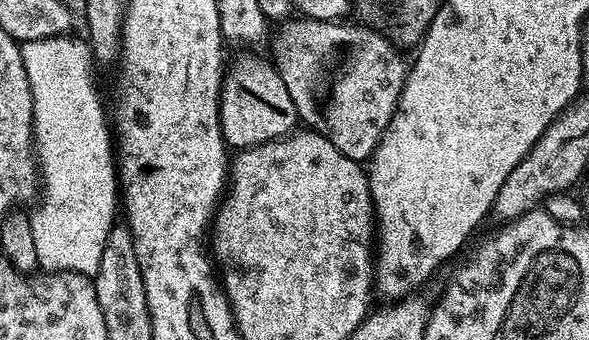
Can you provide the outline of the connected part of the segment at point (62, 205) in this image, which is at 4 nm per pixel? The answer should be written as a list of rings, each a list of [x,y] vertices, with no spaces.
[[[72,37],[20,43],[22,64],[26,64],[26,80],[30,80],[30,92],[34,100],[32,140],[42,179],[40,207],[31,211],[30,217],[34,228],[34,249],[38,251],[36,265],[41,271],[65,270],[94,276],[98,272],[98,264],[102,264],[106,236],[110,236],[118,218],[118,162],[114,157],[114,134],[110,129],[110,118],[104,115],[104,102],[92,79],[92,48],[87,41],[80,39],[79,42]]]

